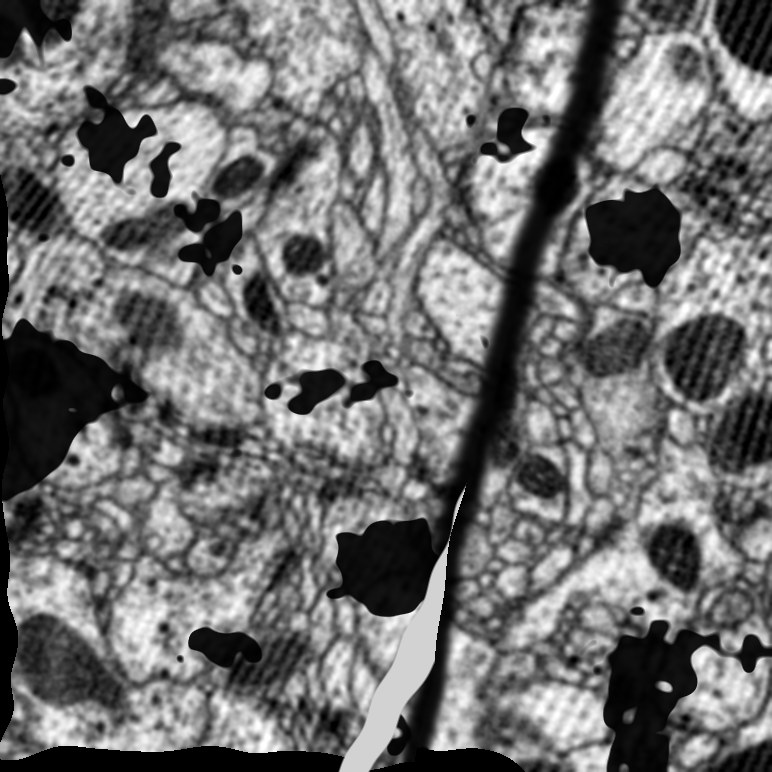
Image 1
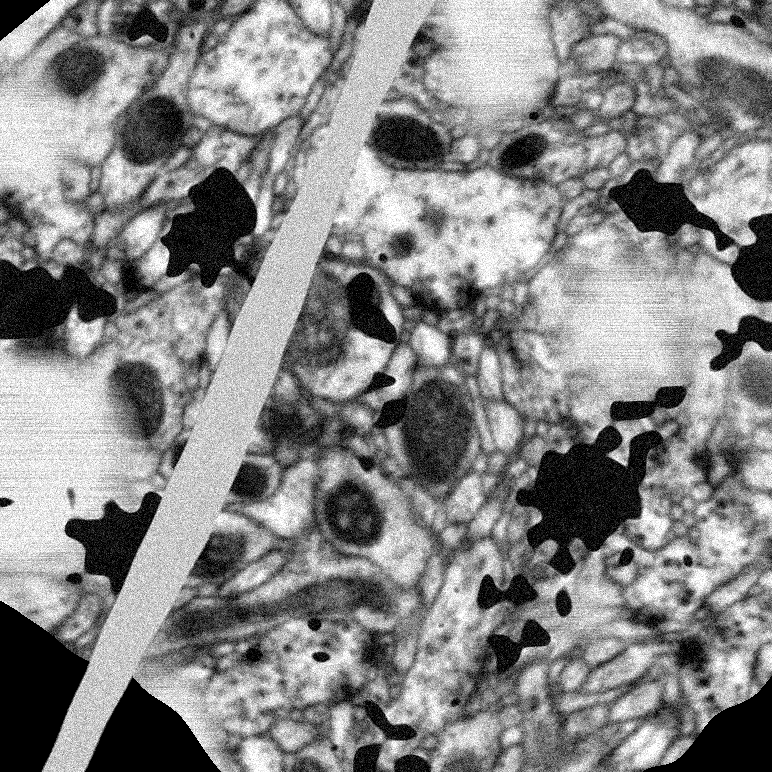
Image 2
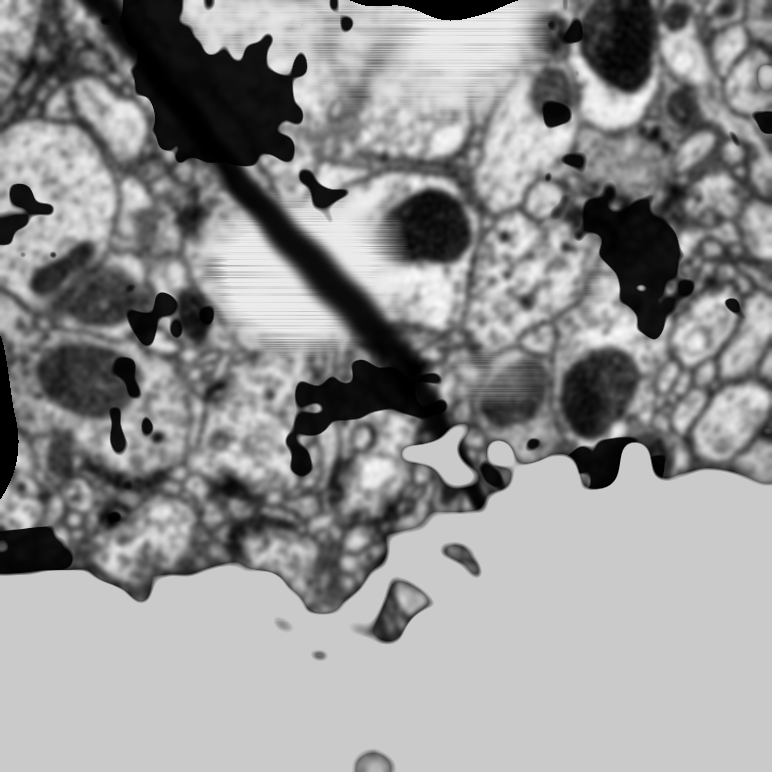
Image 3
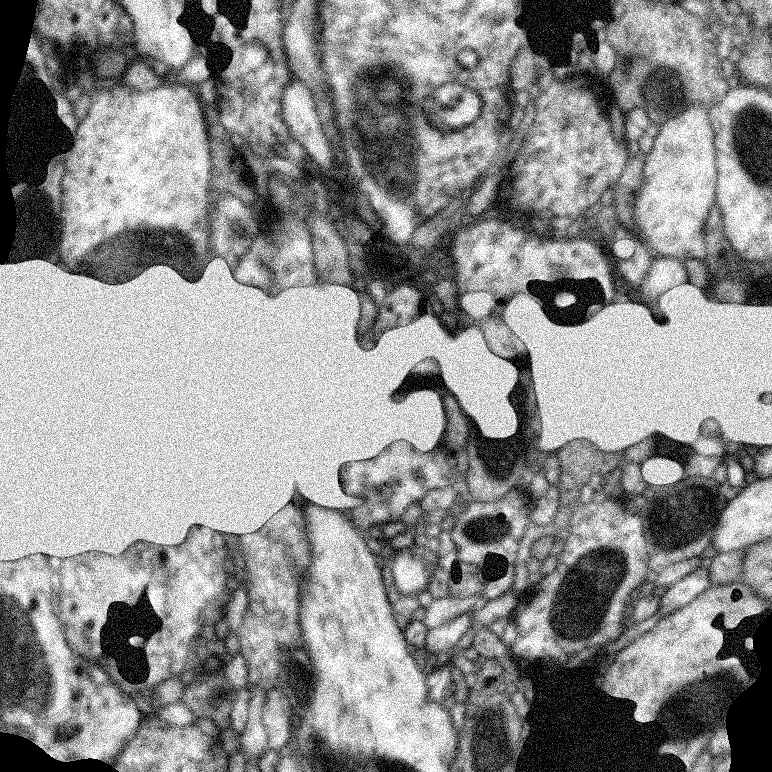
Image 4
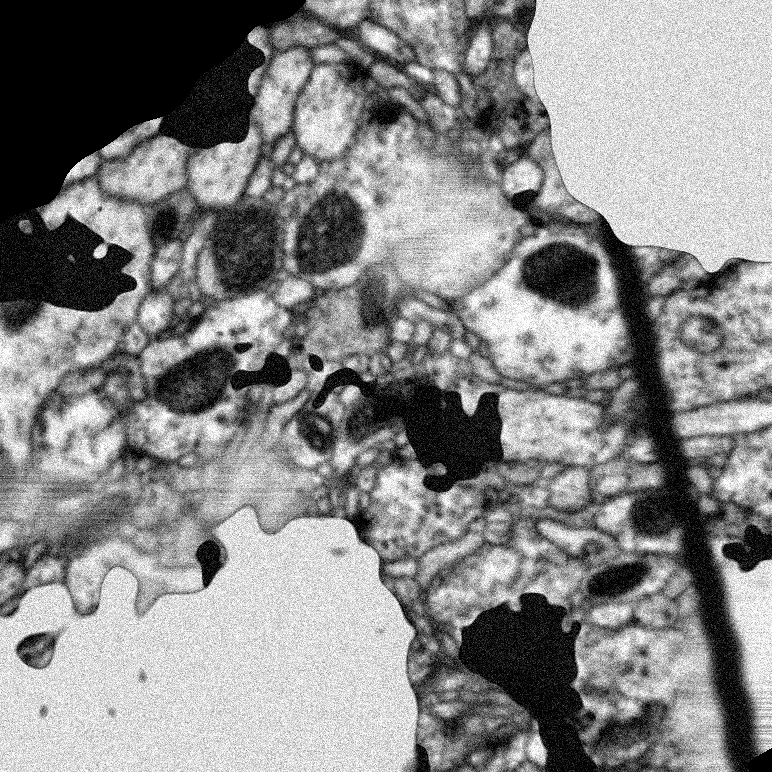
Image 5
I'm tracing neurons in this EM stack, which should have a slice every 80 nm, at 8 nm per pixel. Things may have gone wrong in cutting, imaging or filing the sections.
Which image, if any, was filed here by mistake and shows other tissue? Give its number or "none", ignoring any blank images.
2

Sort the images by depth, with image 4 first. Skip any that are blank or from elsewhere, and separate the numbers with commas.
4, 5, 1, 3

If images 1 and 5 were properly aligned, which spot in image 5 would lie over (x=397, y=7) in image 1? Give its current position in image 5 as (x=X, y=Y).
(x=756, y=363)

